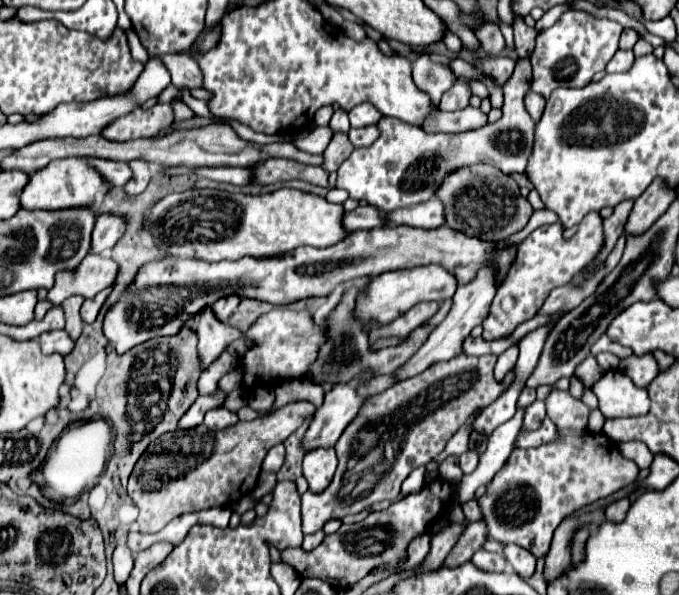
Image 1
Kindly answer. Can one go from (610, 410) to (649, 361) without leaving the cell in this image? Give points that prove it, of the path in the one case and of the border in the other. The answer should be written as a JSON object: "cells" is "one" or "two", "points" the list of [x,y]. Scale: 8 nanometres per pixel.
{"cells":"two","points":[[619,369],[622,372],[624,372],[625,375],[628,375],[633,380],[633,383],[636,384],[637,387],[647,387]]}

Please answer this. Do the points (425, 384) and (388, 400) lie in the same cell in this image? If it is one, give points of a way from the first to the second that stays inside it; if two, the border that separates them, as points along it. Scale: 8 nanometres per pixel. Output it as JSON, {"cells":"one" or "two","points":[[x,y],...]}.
{"cells":"one","points":[[406,397]]}

